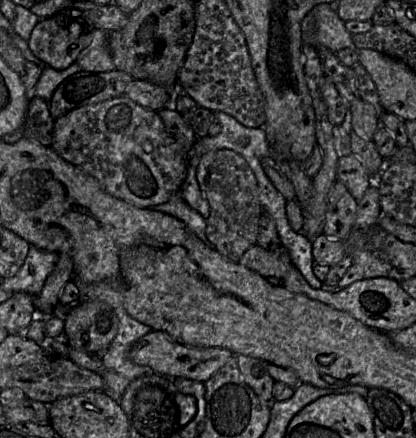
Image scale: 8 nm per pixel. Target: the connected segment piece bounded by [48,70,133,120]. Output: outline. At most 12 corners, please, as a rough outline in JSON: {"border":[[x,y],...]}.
{"border":[[81,71],[66,78],[49,104],[54,120],[125,93],[123,71]]}

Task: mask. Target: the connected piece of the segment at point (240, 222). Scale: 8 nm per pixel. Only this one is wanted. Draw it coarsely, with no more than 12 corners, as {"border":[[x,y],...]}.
{"border":[[199,157],[206,236],[232,262],[257,244],[262,207],[247,161]]}

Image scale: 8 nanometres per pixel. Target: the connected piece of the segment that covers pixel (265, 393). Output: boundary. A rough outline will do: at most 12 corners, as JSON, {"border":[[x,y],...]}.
{"border":[[235,355],[245,383],[272,403],[275,383],[268,362]]}

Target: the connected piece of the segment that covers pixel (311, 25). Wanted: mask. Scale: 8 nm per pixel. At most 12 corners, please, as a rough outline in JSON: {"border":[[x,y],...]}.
{"border":[[336,3],[317,4],[301,23],[303,44],[356,49]]}

